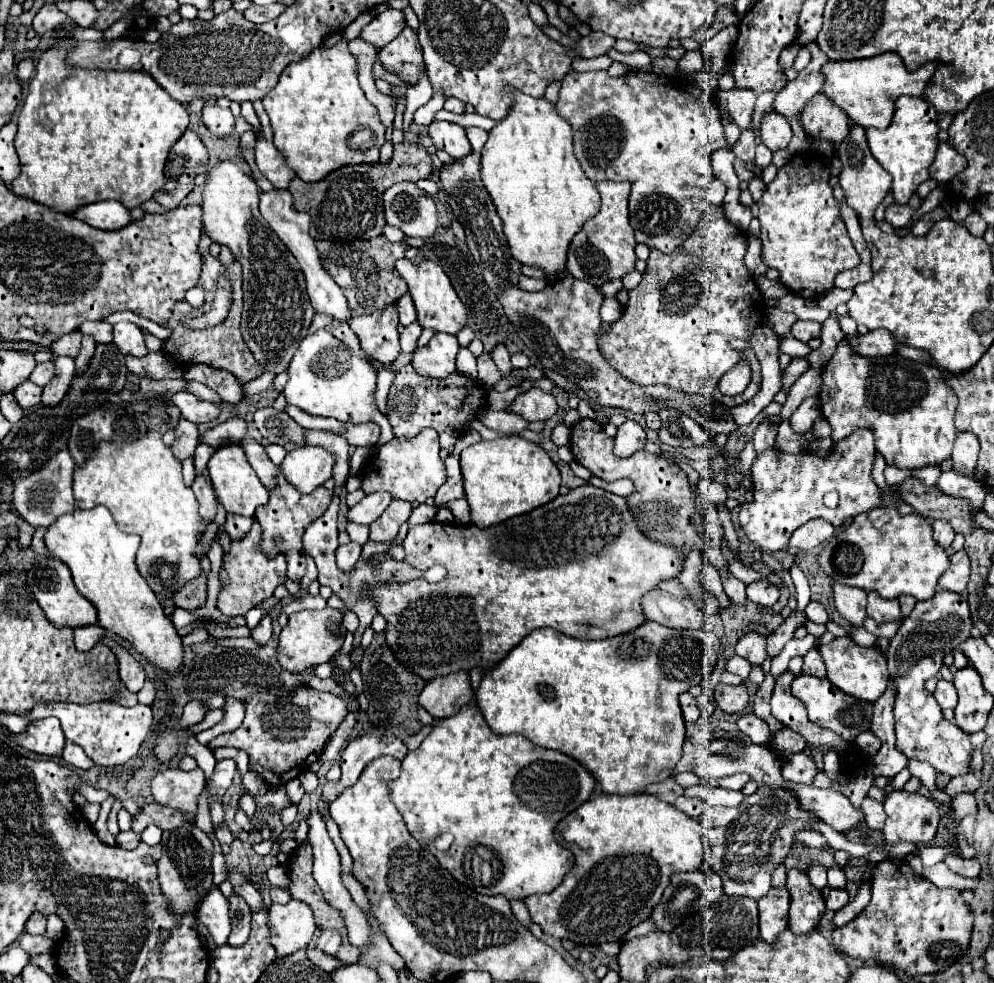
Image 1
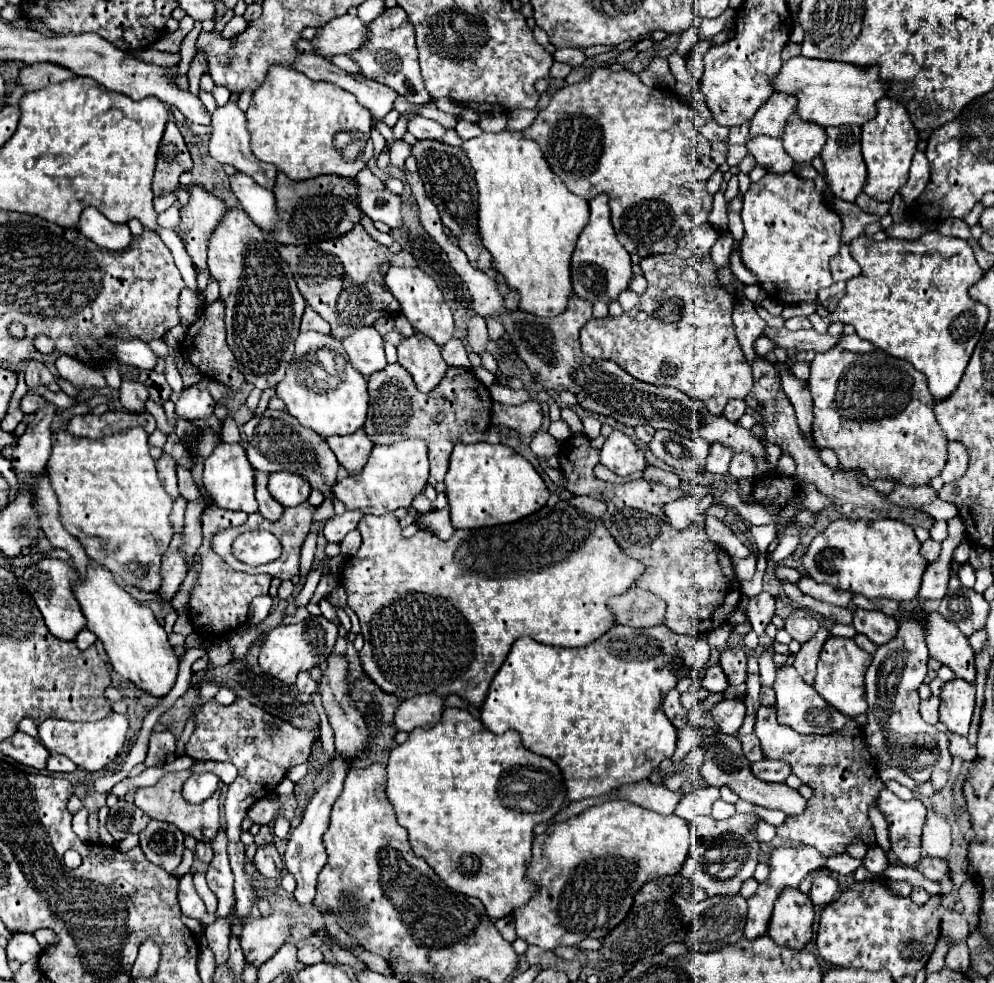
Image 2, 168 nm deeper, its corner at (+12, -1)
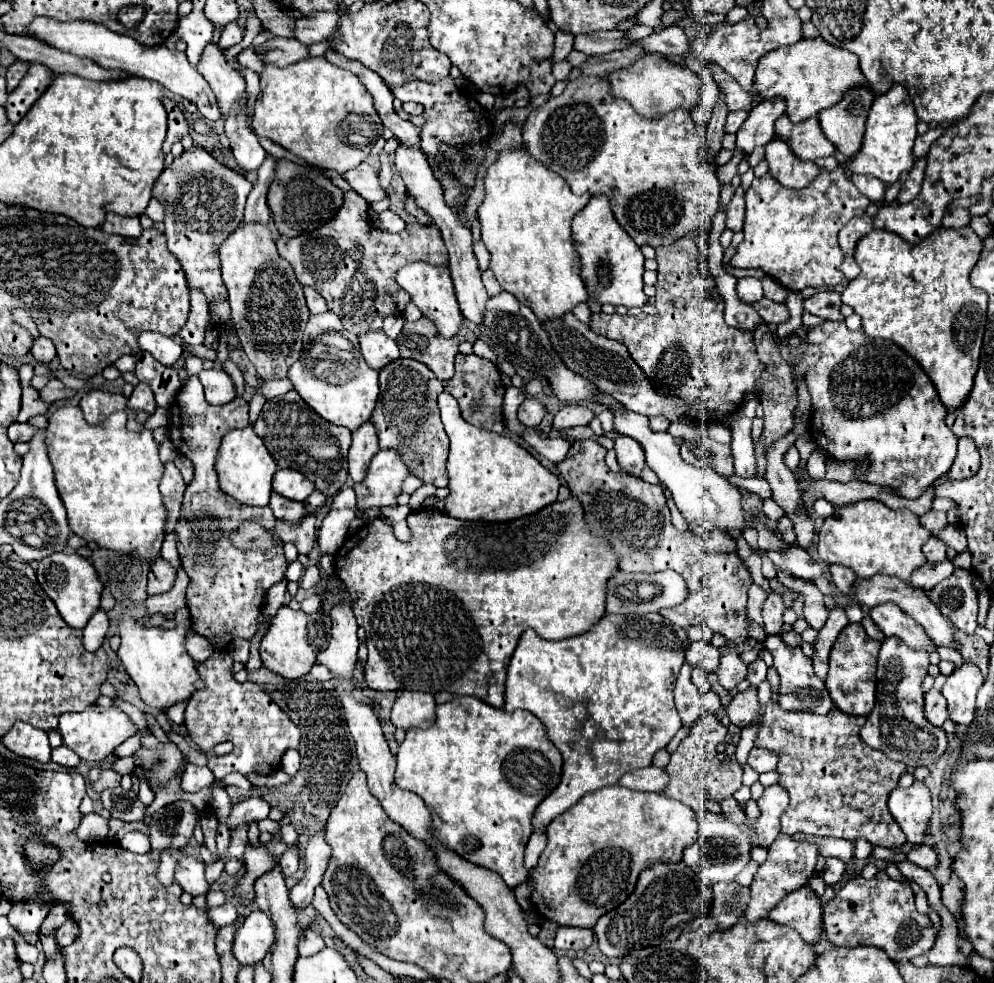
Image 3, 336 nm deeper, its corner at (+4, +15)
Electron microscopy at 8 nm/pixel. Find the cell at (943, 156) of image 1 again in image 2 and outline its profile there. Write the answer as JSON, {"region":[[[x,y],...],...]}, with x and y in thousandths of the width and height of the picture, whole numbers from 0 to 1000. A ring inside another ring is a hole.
{"region":[[[922,155],[922,159],[918,161],[918,171],[915,171],[915,181],[913,185],[905,191],[905,197],[909,201],[911,208],[918,208],[934,189],[936,183],[936,167],[932,163],[930,155]]]}

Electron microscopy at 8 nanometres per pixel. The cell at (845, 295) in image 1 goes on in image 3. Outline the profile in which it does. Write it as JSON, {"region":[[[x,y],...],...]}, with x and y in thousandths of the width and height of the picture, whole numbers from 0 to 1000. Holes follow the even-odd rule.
{"region":[[[851,260],[851,262],[849,262],[849,267],[847,267],[847,277],[849,277],[849,281],[851,281],[853,285],[857,285],[857,283],[861,283],[861,281],[865,279],[865,271],[861,269],[859,260]]]}

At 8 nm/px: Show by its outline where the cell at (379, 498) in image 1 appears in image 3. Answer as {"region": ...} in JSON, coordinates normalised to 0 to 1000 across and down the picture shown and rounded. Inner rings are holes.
{"region":[[[332,519],[320,539],[320,560],[322,564],[338,564],[350,545],[350,535],[358,527],[356,519]]]}

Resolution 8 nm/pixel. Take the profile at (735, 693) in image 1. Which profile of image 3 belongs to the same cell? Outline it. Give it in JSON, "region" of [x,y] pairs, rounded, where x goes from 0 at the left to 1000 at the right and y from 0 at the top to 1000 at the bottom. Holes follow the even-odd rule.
{"region":[[[755,698],[751,704],[738,706],[732,722],[734,734],[744,743],[759,739],[765,732],[765,714],[763,714],[763,700]]]}

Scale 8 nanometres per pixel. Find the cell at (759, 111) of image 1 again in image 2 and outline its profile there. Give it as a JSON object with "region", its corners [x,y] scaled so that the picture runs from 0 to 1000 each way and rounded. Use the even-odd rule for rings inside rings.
{"region":[[[748,124],[744,128],[736,128],[732,144],[734,146],[751,146],[751,142],[753,142],[753,130],[755,130],[753,124]]]}

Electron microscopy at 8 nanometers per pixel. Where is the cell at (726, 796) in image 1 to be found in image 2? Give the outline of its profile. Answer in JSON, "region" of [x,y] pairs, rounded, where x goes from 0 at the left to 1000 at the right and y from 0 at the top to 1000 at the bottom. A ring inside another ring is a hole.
{"region":[[[722,812],[722,814],[716,818],[716,832],[720,832],[720,834],[730,834],[730,832],[734,832],[738,826],[740,826],[740,824],[738,824],[738,818],[728,816],[726,812]]]}

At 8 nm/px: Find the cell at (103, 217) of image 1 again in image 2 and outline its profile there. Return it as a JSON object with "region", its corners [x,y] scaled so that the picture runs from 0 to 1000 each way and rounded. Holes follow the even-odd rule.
{"region":[[[93,210],[82,216],[78,236],[82,236],[89,244],[107,254],[123,254],[133,244],[133,236],[127,228],[111,226],[99,212]]]}

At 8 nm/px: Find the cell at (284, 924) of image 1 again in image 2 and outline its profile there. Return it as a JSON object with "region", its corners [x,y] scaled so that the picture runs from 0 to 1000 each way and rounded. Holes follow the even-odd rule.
{"region":[[[276,928],[258,936],[249,936],[243,942],[241,962],[249,979],[262,983],[272,977],[286,958],[292,954],[292,932],[288,928]]]}

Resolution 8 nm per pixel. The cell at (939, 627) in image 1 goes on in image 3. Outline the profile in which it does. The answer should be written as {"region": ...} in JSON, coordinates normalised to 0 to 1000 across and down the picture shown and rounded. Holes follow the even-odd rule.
{"region":[[[891,649],[883,667],[883,702],[881,718],[873,726],[871,737],[865,743],[869,757],[887,763],[895,773],[909,775],[911,779],[936,779],[952,765],[954,753],[948,741],[940,741],[930,730],[930,710],[928,710],[928,692],[932,688],[936,673],[934,663],[915,661],[903,649]]]}

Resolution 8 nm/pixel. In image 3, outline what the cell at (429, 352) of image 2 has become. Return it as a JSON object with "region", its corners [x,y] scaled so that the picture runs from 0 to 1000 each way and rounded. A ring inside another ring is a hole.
{"region":[[[423,323],[421,328],[408,328],[398,344],[404,364],[414,364],[429,370],[443,387],[457,383],[457,362],[461,360],[461,342],[445,344],[439,332]]]}

